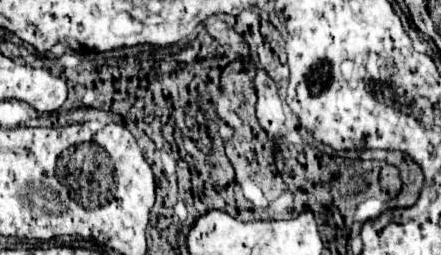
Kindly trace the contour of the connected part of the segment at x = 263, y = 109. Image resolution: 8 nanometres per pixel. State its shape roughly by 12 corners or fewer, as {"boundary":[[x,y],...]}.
{"boundary":[[257,71],[257,119],[277,133],[285,115],[273,79]]}

